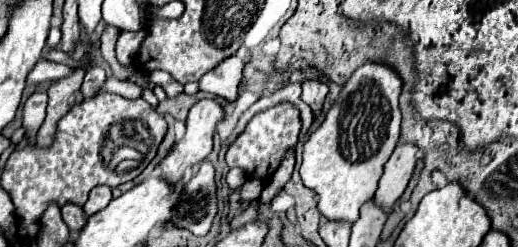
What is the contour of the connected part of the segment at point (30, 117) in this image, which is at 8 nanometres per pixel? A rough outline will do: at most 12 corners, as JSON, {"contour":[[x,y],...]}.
{"contour":[[47,93],[29,97],[23,107],[23,127],[29,145],[45,119]]}

